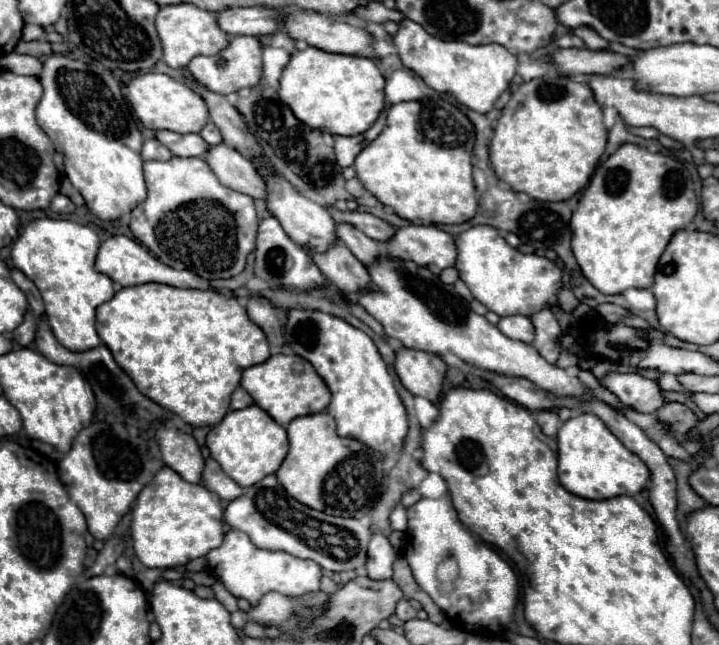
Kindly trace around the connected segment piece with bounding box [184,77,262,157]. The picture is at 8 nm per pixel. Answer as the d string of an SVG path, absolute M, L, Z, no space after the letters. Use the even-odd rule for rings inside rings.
M184 77L186 83L206 101L208 109L210 109L210 121L220 129L224 143L234 147L236 151L250 155L250 157L260 157L262 155L262 147L258 145L258 141L254 139L254 135L248 131L242 115L238 113L236 107L232 107L224 95L218 95L206 87L202 87L198 81Z

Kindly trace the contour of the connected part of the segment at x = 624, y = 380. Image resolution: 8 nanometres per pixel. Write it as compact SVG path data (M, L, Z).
M608 373L598 381L610 389L624 405L630 405L640 413L652 413L664 405L656 381L650 381L640 373Z

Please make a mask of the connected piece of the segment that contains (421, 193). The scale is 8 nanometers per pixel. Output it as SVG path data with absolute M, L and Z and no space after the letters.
M406 101L388 109L382 133L358 153L356 177L402 219L430 223L464 223L476 215L478 197L472 181L474 127L448 101Z

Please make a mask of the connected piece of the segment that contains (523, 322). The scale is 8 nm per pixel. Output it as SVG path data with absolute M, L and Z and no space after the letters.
M508 315L502 317L498 323L498 329L516 341L524 341L524 343L532 343L534 341L534 325L526 315Z

